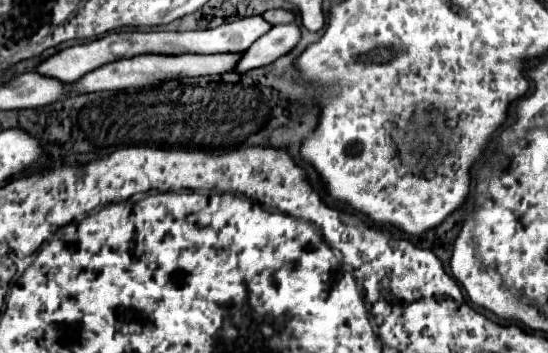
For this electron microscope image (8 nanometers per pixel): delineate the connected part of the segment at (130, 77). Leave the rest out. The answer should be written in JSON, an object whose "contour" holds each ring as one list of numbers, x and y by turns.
{"contour":[[241,52,239,54,175,54,175,56,165,56,165,54,141,54,141,56,133,56,133,58,123,58,111,64,105,64,89,74,85,74,83,78,79,78,77,82,73,82,67,90,71,96,79,96,79,94,91,94,91,92,101,92,101,90,123,90,123,88,131,88,131,86,147,86,147,84,157,84,163,80,173,80,173,78,185,78,185,76,207,76,207,74,225,74,225,72,233,72,237,62,241,60]]}

